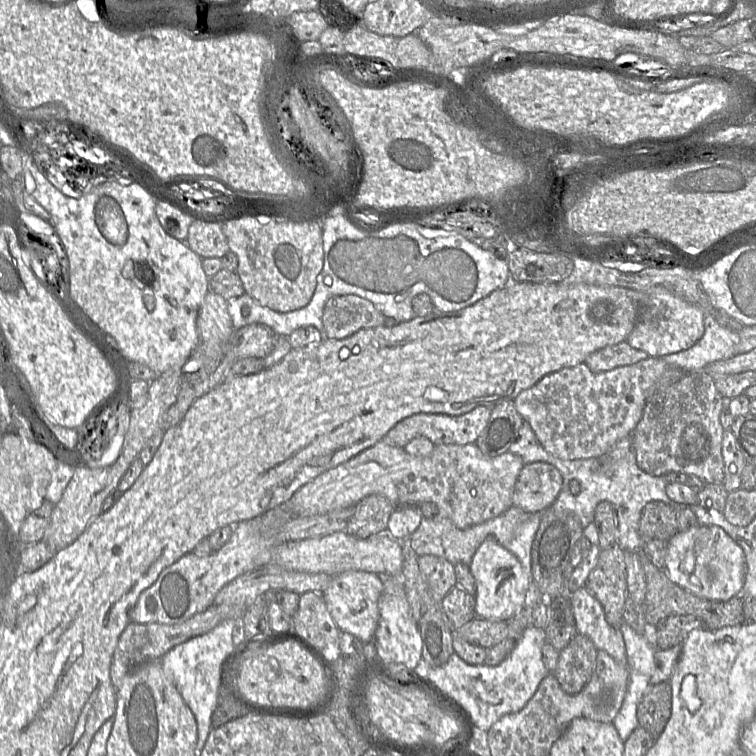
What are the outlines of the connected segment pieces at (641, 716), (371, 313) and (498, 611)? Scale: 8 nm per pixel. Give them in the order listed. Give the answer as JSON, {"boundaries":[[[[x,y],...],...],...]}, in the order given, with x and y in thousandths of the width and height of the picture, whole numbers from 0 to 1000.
{"boundaries":[[[[885,899],[858,907],[843,934],[845,959],[869,976],[889,943],[889,911]]],[[[443,390],[429,406],[429,446],[452,448],[480,434],[505,431],[509,421],[491,398],[478,392]]],[[[646,710],[630,728],[620,747],[630,772],[628,812],[647,820],[669,820],[698,800],[701,765],[693,758],[684,737]]]]}

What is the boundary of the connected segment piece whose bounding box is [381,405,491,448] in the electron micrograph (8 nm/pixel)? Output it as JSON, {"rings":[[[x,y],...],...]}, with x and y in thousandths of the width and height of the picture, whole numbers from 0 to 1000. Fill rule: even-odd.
{"rings":[[[634,536],[620,545],[610,549],[593,549],[577,546],[550,546],[537,552],[522,561],[504,583],[533,591],[552,577],[567,579],[575,589],[604,587],[615,589],[628,586],[635,573],[640,569],[649,549],[649,540]]]}

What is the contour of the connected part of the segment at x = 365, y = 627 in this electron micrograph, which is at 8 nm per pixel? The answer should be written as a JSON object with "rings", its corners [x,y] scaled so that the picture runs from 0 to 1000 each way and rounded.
{"rings":[[[458,755],[439,762],[425,787],[446,829],[481,852],[493,847],[501,820],[500,795],[507,779],[505,762],[481,755]]]}

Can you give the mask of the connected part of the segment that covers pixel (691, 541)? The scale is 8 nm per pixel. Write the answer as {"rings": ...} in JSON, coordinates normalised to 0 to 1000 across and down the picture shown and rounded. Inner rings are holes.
{"rings":[[[921,694],[896,704],[881,720],[878,755],[896,774],[918,787],[942,794],[962,795],[981,786],[985,766],[985,734],[954,697]]]}

